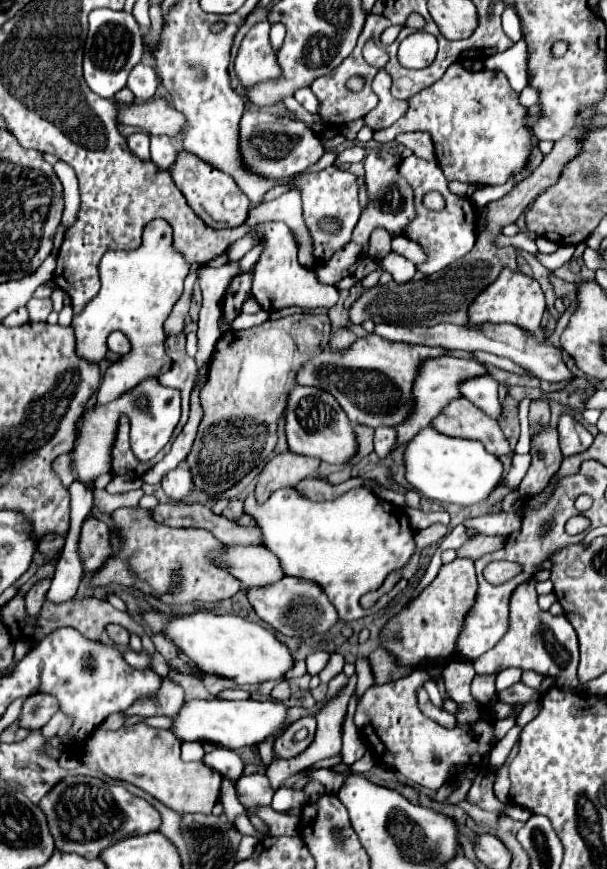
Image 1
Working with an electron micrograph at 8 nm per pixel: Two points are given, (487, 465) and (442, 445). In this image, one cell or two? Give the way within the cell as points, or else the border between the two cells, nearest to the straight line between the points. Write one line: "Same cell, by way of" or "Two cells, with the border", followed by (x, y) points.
Same cell, by way of (440, 458)

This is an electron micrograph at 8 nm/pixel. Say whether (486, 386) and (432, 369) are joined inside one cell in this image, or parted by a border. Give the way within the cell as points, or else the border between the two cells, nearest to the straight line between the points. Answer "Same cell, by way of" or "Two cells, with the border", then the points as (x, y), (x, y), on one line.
Two cells, with the border (462, 397), (460, 385), (463, 384), (464, 381), (470, 380), (472, 377), (489, 375)

